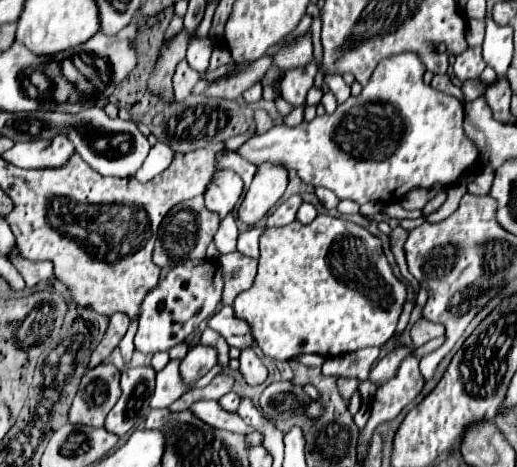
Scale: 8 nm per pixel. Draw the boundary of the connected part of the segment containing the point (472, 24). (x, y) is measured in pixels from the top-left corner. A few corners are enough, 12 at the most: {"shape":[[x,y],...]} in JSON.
{"shape":[[467,18],[467,44],[481,46],[485,22]]}

